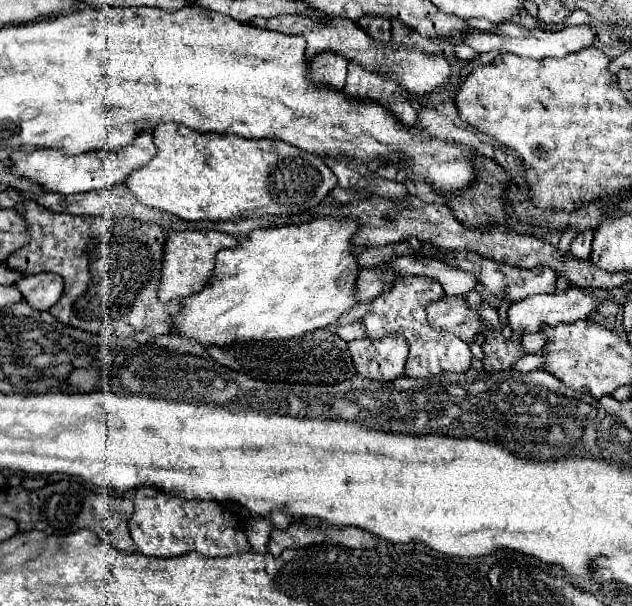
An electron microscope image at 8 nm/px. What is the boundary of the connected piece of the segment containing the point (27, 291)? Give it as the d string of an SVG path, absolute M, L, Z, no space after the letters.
M55 273L27 275L25 279L17 281L17 289L31 303L31 307L35 307L35 311L49 311L49 305L55 305L59 295L63 295L61 277Z

